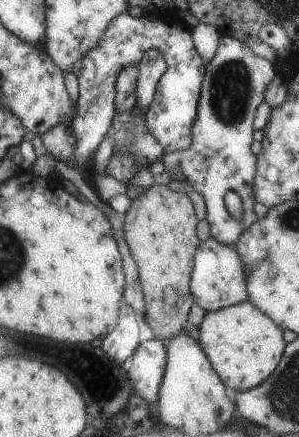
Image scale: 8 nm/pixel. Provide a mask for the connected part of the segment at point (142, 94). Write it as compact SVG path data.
M149 49L137 64L137 82L135 87L135 105L146 111L153 99L155 86L163 73L166 64L163 55L157 49Z

